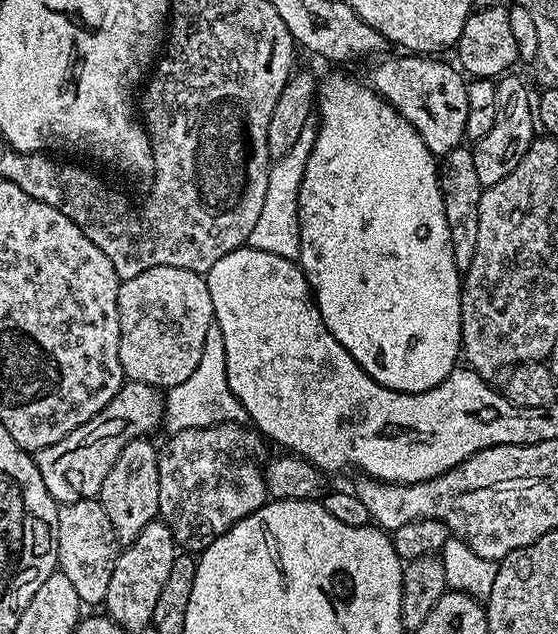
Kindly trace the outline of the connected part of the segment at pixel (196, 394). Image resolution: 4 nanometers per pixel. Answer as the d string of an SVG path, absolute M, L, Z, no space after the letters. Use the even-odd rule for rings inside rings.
M217 324L209 327L204 339L200 362L192 376L187 377L180 385L167 390L163 404L163 424L169 434L176 434L194 428L207 429L224 424L237 423L243 419L244 412L239 401L229 388L225 369L223 334Z

